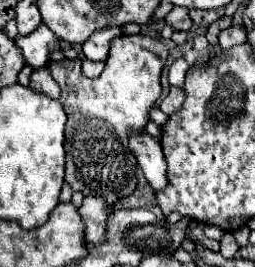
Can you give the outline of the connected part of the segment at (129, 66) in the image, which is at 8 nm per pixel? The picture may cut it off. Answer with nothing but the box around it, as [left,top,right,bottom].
[49,33,173,207]

